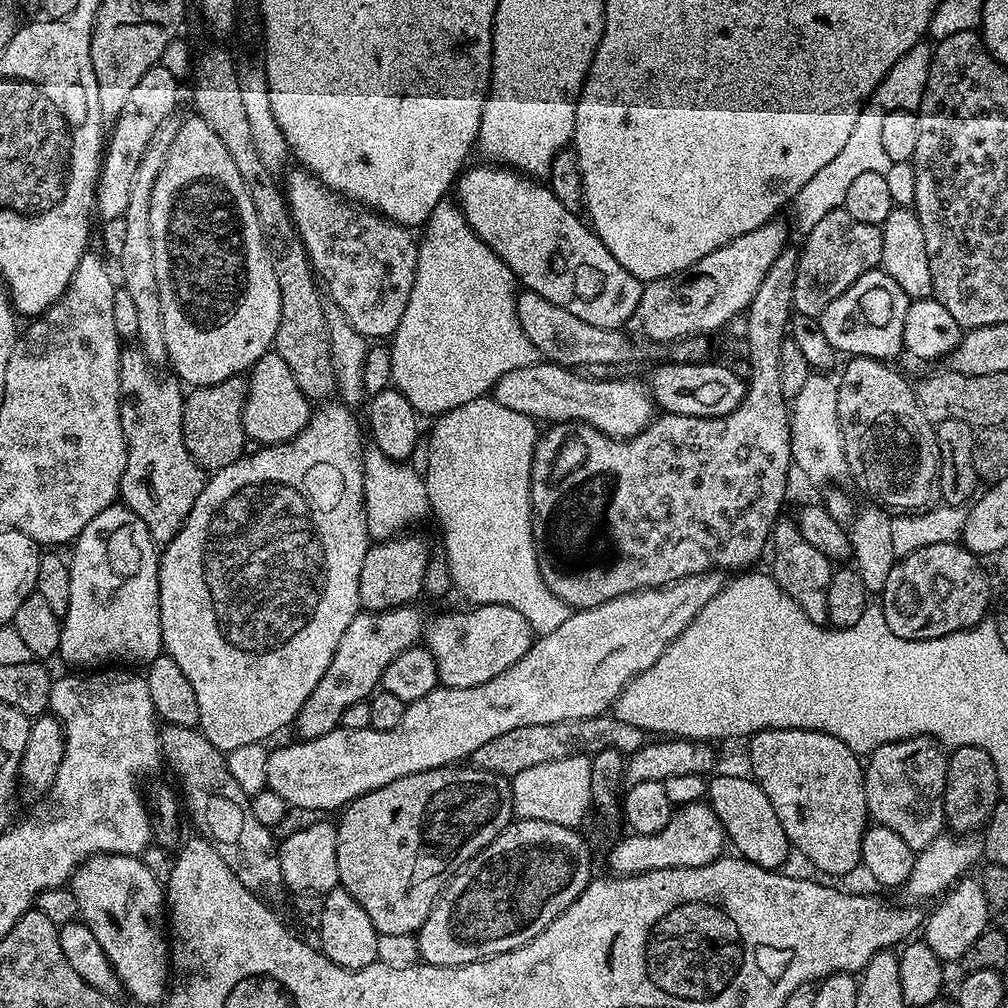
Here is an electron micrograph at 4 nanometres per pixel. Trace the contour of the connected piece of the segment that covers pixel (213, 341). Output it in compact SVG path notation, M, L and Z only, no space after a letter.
M189 116L189 120L180 120L180 129L178 134L174 134L170 154L166 154L166 162L154 181L154 194L150 194L150 239L154 241L154 274L158 274L158 298L162 298L162 330L166 338L168 364L185 385L205 388L231 376L247 373L270 351L276 343L282 298L278 294L278 281L274 279L274 270L270 270L264 235L258 226L258 214L254 214L254 202L250 202L246 182L242 182L242 177L238 175L238 169L235 168L230 153L226 151L226 146L222 146L222 141L218 139L218 134L214 134L214 130L210 130L210 126L206 126L206 122L202 122L199 116Z

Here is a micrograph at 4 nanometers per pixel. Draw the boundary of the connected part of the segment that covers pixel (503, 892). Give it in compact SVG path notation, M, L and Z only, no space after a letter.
M519 818L513 819L512 823L502 830L502 834L498 834L498 838L494 838L494 842L490 842L490 846L486 846L478 855L465 862L452 875L452 879L445 884L444 891L436 899L436 904L430 910L426 922L420 927L420 931L415 933L414 937L419 952L419 959L423 963L433 964L434 966L462 966L470 962L485 960L487 956L497 956L503 952L520 948L524 944L529 944L538 934L542 934L542 930L546 930L546 926L550 926L550 922L554 922L554 918L562 915L579 898L582 890L586 890L589 882L594 879L594 871L592 872L592 852L588 849L587 842L579 836L580 834L575 828L558 826L554 822L538 822L537 820L522 820Z

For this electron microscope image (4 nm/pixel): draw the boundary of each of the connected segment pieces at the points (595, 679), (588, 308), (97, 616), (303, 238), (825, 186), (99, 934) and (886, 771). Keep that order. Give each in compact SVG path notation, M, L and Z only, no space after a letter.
M723 571L703 572L702 574L687 576L681 580L675 580L673 584L664 584L661 588L641 588L638 592L631 592L625 596L614 598L610 602L604 602L602 606L573 611L566 618L566 622L562 622L562 626L558 626L558 630L550 630L550 634L545 636L537 635L532 641L530 650L526 654L522 654L522 658L518 658L518 662L514 662L514 666L510 666L510 670L498 674L498 678L490 678L490 682L482 682L482 686L466 686L465 688L438 686L430 694L426 694L415 700L413 704L407 705L402 714L402 722L398 722L398 726L394 726L394 730L374 730L372 727L363 728L362 730L350 730L349 728L338 727L330 734L319 736L313 740L300 740L295 742L296 744L286 745L285 748L272 748L268 753L268 761L266 762L267 791L278 794L278 798L285 800L289 806L302 806L306 810L314 810L318 814L332 811L335 813L347 806L351 800L357 800L362 794L378 790L398 778L406 778L410 774L418 774L431 768L447 768L457 762L467 761L478 749L486 746L486 742L498 738L498 734L518 730L518 726L538 726L546 722L566 722L567 720L581 720L582 718L605 715L615 705L616 699L620 697L621 690L635 676L650 670L650 666L654 666L654 662L658 662L658 658L662 658L662 654L668 649L670 642L674 642L674 638L678 638L678 634L682 634L682 630L686 630L686 626L690 626L690 622L694 622L694 618L700 613L702 606L706 606L710 602L710 598L717 596L724 588L725 583L726 576Z
M484 162L481 168L471 168L460 173L454 185L455 199L474 234L478 234L478 238L482 238L486 246L510 266L517 281L527 291L546 298L546 302L554 302L554 306L562 306L562 310L570 310L570 314L582 318L582 322L590 322L590 326L623 329L638 306L638 298L642 298L644 284L634 278L634 274L630 274L610 250L606 250L591 227L583 219L580 221L577 213L566 210L566 206L554 198L551 188L533 177L488 162Z
M123 503L111 504L80 531L80 535L76 537L71 548L72 556L70 555L68 566L70 570L70 606L62 618L59 659L64 659L68 664L77 664L80 667L77 669L80 670L92 670L97 666L136 666L132 664L147 666L152 664L154 658L162 655L164 639L160 625L160 556L158 555L158 545L152 540L150 530L146 530L146 522L142 522L142 518L138 518L138 514L134 514L131 508L124 507Z
M293 167L283 177L282 189L296 234L308 252L312 270L318 277L327 299L342 310L342 314L358 334L367 338L392 337L398 330L398 322L402 322L402 314L406 314L406 306L410 302L410 290L414 290L414 278L418 266L417 237L404 225L395 224L381 213L357 206L337 192L330 191L307 168Z
M931 43L915 44L906 54L902 54L902 58L898 58L898 62L894 62L894 66L890 66L886 78L882 78L882 82L858 114L858 122L854 122L854 130L846 146L842 146L838 158L834 158L830 166L822 166L822 170L818 170L818 174L814 174L814 178L810 178L810 182L806 182L802 190L798 190L790 208L791 211L796 211L796 224L801 228L801 233L807 234L814 230L814 226L818 226L818 222L822 222L822 218L826 218L830 210L843 208L849 187L861 174L884 174L890 170L893 162L882 147L882 121L893 108L919 109L922 94L926 90L926 78L930 74L933 51Z
M110 854L109 856L92 856L89 860L85 860L83 864L77 868L70 881L70 887L74 898L78 902L78 916L83 923L87 924L88 929L94 934L94 938L98 938L98 946L102 946L102 950L106 954L106 958L110 962L112 969L116 971L116 977L120 980L120 987L125 993L129 992L134 999L140 1004L156 1004L159 1005L165 999L166 989L170 984L170 940L164 932L160 929L160 915L165 915L166 912L166 892L160 884L156 881L156 876L143 864L143 859L140 856L123 856L122 854Z
M911 736L878 746L878 750L871 752L864 764L864 789L869 817L876 824L886 826L886 830L894 830L894 834L898 834L898 838L902 838L902 842L906 842L906 846L910 846L913 852L923 852L946 828L944 787L947 773L948 756L945 749L930 736Z

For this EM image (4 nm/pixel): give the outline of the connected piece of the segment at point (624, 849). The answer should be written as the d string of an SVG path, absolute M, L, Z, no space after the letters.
M708 802L681 804L675 809L658 834L638 836L628 834L612 848L608 856L608 864L618 876L633 876L639 872L650 870L666 870L667 868L697 868L719 860L726 852L726 837L722 822Z

